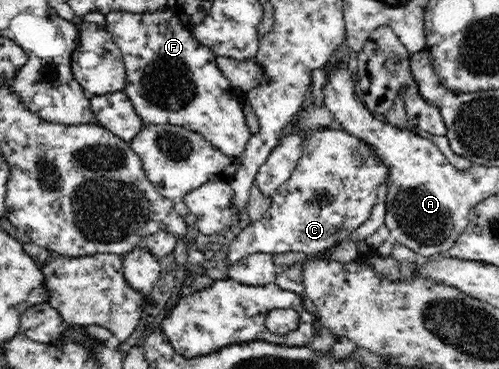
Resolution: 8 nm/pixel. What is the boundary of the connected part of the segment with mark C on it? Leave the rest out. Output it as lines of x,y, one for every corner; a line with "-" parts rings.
330,128
308,133
303,143
303,153
298,160
297,168
292,172
291,178
280,184
276,193
270,196
271,205
267,211
259,219
251,220
248,227
229,243
227,261
230,265
251,253
301,251
307,257
323,254
329,248
338,246
351,232
359,228
359,225
369,219
371,209
377,203
377,189
381,183
387,181
390,174
390,167
377,154
377,150
360,137
344,130
336,131

